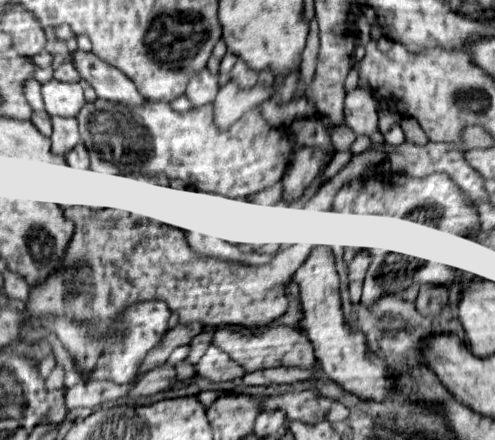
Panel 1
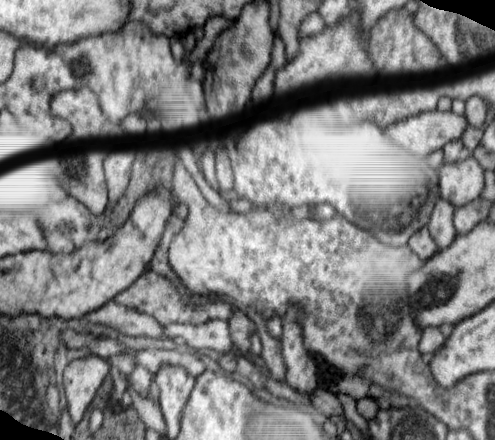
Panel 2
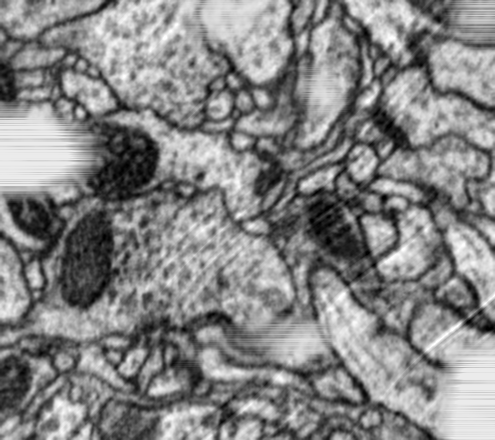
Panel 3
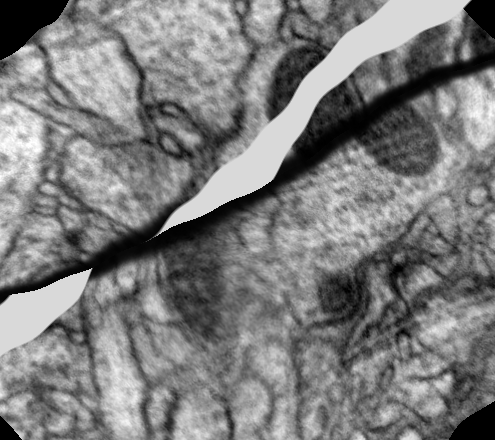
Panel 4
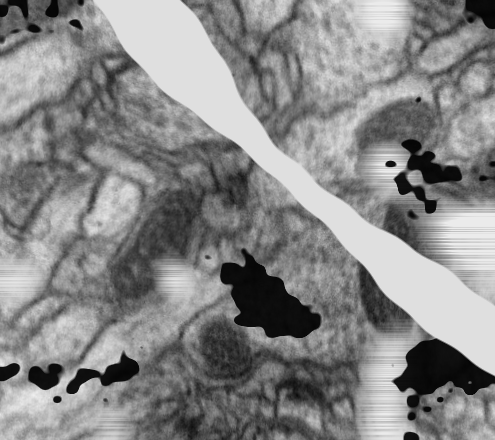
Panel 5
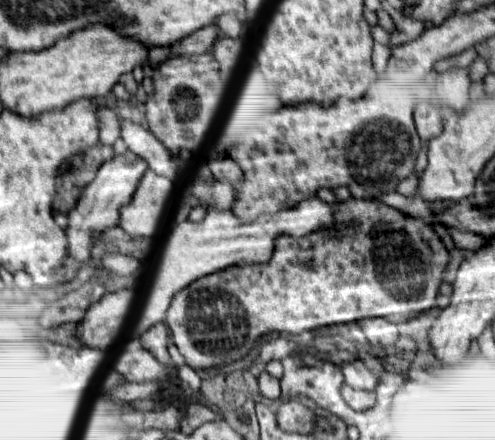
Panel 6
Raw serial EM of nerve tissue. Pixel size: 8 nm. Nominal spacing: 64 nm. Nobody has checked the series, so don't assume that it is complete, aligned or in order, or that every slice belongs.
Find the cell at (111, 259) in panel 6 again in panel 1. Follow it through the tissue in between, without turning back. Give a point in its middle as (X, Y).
(357, 269)

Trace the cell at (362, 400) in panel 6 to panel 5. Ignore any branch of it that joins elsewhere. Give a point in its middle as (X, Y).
(336, 430)

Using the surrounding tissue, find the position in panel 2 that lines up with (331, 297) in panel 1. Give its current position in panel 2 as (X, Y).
(135, 221)

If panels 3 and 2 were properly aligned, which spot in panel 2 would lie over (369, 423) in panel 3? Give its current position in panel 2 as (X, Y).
(60, 345)

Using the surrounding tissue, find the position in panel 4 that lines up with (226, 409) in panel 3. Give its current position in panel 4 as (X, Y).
(398, 330)

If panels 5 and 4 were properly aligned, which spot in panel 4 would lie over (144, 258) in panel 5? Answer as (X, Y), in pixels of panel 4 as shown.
(184, 271)

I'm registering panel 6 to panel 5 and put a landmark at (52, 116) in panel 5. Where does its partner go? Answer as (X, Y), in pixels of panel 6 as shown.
(98, 105)

